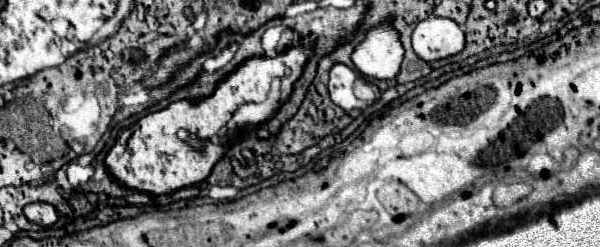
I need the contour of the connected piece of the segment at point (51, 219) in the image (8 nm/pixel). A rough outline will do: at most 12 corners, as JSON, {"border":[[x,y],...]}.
{"border":[[50,203],[24,207],[28,221],[42,227],[56,223],[56,209]]}

